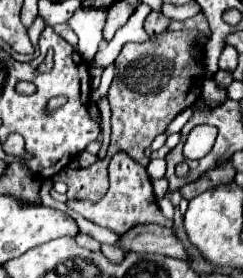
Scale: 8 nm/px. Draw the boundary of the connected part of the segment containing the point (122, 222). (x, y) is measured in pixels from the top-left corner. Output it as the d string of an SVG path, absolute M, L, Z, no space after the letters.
M117 153L113 155L111 163L109 163L109 181L111 187L105 193L105 197L97 203L91 201L67 201L67 205L81 213L85 219L93 221L99 227L107 227L119 235L127 233L131 227L141 225L141 223L157 223L157 225L173 225L173 221L167 221L163 217L163 213L157 207L155 195L153 195L153 187L151 187L151 179L145 173L145 167L141 167L139 163L135 163L133 159L129 159L129 155L125 153Z

